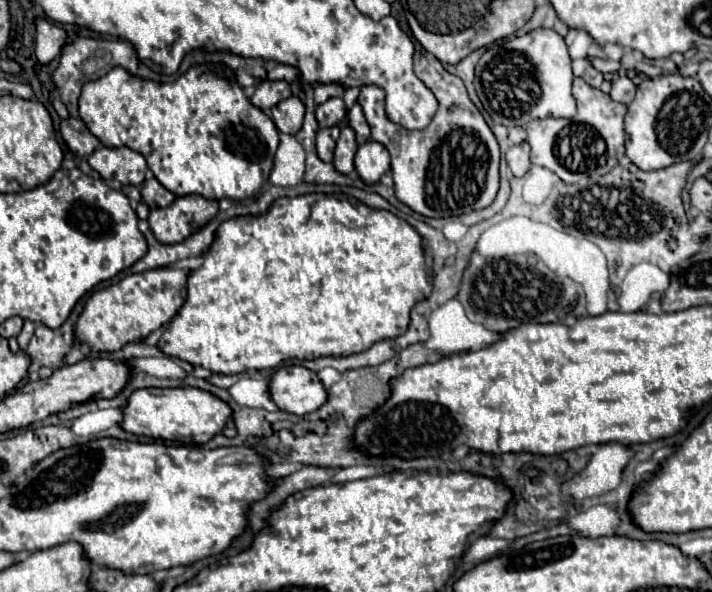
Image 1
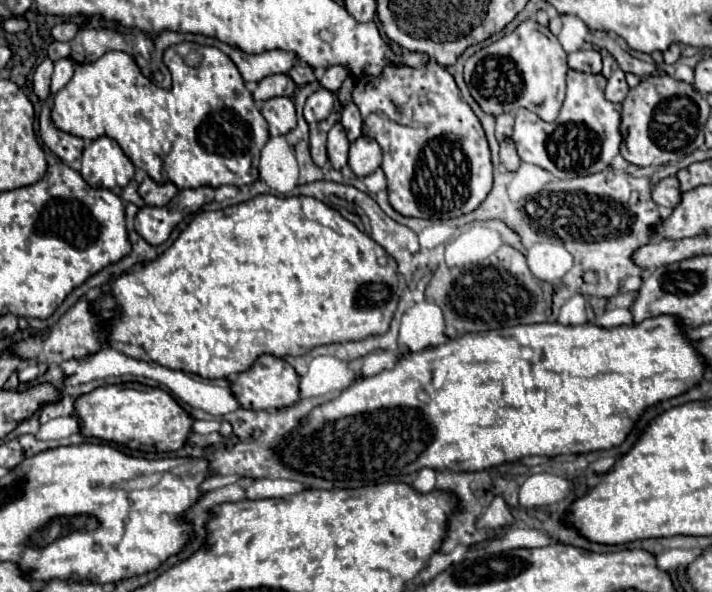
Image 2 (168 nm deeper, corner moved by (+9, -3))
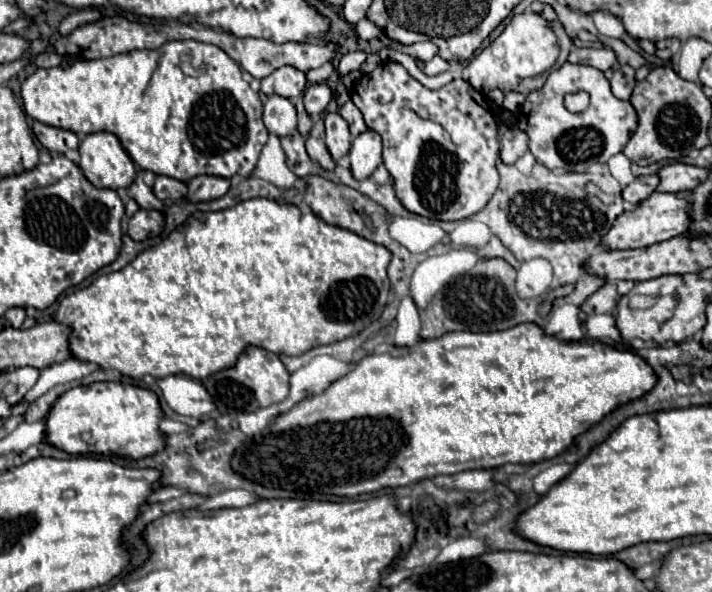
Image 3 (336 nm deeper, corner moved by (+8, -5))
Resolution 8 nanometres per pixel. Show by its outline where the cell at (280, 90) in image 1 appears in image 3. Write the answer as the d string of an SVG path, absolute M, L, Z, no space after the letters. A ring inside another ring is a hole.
M281 67L269 77L261 79L263 95L281 95L281 97L297 97L307 87L305 73L295 67Z

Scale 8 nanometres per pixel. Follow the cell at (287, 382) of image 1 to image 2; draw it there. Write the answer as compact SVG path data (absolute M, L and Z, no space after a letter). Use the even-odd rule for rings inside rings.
M260 355L250 369L238 373L230 383L230 389L244 409L284 409L298 401L298 375L290 363L274 355Z

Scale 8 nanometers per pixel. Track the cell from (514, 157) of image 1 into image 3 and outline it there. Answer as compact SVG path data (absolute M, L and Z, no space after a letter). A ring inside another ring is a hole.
M509 127L501 137L501 159L507 165L513 165L527 151L527 137L517 127Z

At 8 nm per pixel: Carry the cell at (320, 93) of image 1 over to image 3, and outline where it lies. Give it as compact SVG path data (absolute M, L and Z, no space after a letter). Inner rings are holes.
M353 51L353 53L343 55L343 57L339 59L339 65L337 65L337 73L339 73L339 77L349 75L351 71L359 71L361 63L365 61L365 57L367 57L367 53L363 53L363 51Z

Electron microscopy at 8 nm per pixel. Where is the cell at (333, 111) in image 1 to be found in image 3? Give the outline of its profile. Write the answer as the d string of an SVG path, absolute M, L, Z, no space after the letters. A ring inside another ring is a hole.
M325 83L307 87L307 91L305 91L305 109L307 109L309 117L313 117L313 119L321 117L329 103L331 103L331 89Z

